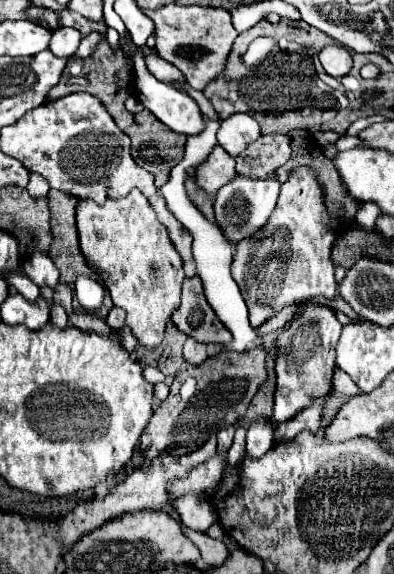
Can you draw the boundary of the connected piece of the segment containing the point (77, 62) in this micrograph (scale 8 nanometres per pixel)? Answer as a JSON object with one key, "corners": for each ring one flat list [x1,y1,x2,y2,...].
{"corners":[[102,41,98,45,98,49,94,51,94,55,90,55,88,59,70,59,70,63,66,65,66,71,62,73,58,87,54,87,54,91,50,91,50,99,58,99,58,97,78,93,78,91,98,95,98,99,102,99,102,103,106,103,110,115,114,117,114,121,118,123,118,127,122,131,134,123,134,115,124,105,126,99,136,93,136,89,134,89,134,63,130,57,124,55,124,51,120,47,112,49,108,41]]}

